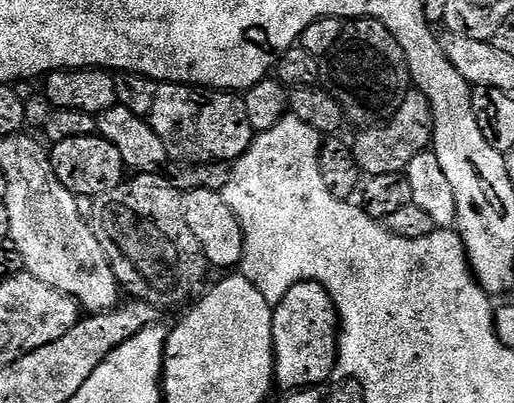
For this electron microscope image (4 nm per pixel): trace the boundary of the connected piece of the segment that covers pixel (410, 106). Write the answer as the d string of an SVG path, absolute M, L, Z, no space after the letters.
M414 88L408 90L402 102L398 103L397 109L392 113L390 119L382 124L369 126L358 131L359 135L353 139L353 147L356 164L364 175L374 176L376 174L401 174L406 171L407 165L418 153L428 149L435 137L433 128L433 112L429 108L429 100L420 90Z

